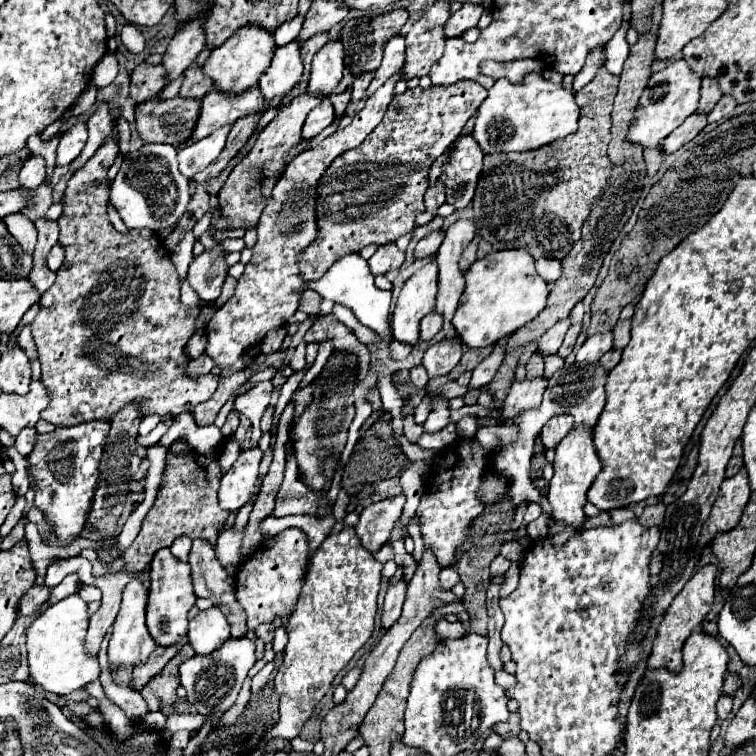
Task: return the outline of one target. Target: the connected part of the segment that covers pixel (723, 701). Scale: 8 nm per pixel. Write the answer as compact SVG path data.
M723 695L723 697L717 701L717 715L719 715L721 721L729 717L731 707L733 707L733 697L729 697L729 695Z

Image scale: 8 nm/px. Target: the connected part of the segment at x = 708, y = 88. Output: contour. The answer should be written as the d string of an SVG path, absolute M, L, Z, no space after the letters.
M703 77L703 87L701 87L701 101L699 101L699 113L709 113L717 101L723 97L721 89L717 87L717 81L715 79L709 79L709 77Z

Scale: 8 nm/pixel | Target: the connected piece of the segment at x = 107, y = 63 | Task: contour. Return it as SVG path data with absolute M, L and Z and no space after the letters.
M107 53L101 59L101 63L97 63L97 67L93 69L91 81L101 89L101 87L107 87L109 83L113 83L115 77L117 77L117 59L115 59L115 55Z

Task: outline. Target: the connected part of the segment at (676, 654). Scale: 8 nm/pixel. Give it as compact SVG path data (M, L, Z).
M705 565L701 567L681 589L681 593L673 599L669 609L665 611L665 617L657 629L657 639L653 643L651 657L647 661L647 669L667 669L671 673L679 673L683 667L681 661L681 647L687 641L687 637L695 631L695 627L701 625L705 615L711 611L713 597L715 597L715 577L717 577L717 567L715 565Z

